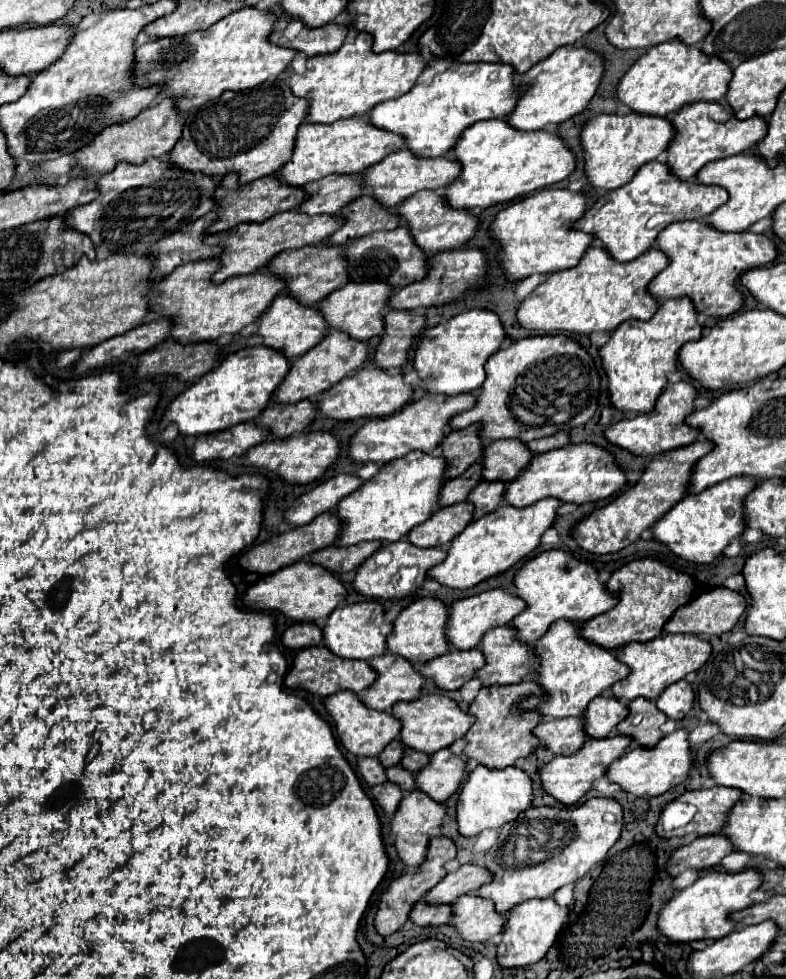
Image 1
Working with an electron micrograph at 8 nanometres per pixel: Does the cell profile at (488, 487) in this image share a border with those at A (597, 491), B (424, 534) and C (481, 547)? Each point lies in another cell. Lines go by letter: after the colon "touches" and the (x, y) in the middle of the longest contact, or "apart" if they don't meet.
A: touches (505, 492)
B: touches (474, 508)
C: touches (489, 512)

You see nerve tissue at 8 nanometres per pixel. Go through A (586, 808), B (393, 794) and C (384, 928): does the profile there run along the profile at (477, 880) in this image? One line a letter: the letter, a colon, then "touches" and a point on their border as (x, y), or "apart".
A: touches (490, 873)
B: apart
C: touches (434, 886)

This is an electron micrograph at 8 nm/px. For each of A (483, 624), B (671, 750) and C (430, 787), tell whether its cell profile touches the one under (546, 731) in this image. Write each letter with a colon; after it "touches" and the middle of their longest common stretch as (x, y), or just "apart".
A: apart
B: apart
C: apart

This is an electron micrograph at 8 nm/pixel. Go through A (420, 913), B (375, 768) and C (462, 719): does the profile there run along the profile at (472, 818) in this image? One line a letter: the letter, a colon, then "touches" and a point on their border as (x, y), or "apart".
A: apart
B: apart
C: apart

